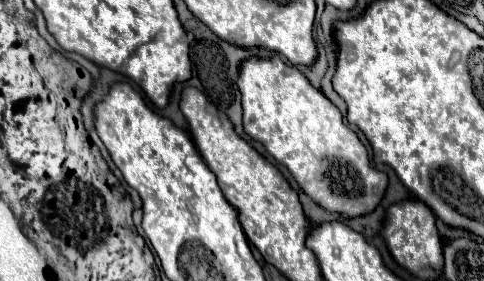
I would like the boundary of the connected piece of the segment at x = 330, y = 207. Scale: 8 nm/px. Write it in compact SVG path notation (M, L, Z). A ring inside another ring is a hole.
M250 57L242 63L238 75L238 89L242 93L244 107L244 131L258 143L266 147L266 151L282 165L288 167L292 177L298 181L300 189L320 207L332 213L340 213L346 217L360 217L372 213L376 205L382 201L388 177L386 173L376 171L370 165L370 157L358 135L344 125L342 113L338 107L292 65L286 65L280 57Z

